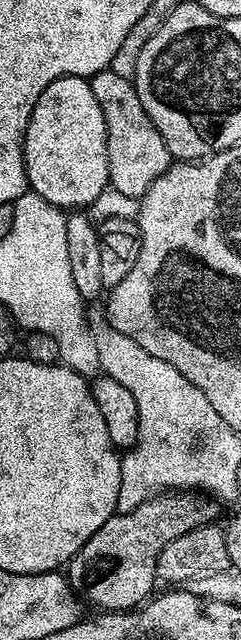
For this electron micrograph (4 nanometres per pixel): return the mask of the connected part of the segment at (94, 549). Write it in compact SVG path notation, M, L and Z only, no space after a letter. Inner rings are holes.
M167 490L152 496L150 500L141 502L141 506L133 510L116 512L107 519L105 526L101 526L101 530L97 530L97 534L93 534L93 538L89 538L89 542L85 542L85 546L81 546L78 554L73 557L70 564L66 565L65 575L76 593L88 605L96 604L99 607L96 609L103 612L138 609L152 595L151 587L157 584L155 563L161 550L165 550L165 546L169 546L173 538L179 538L181 534L202 524L218 521L220 519L218 506L220 507L210 495L199 490Z

